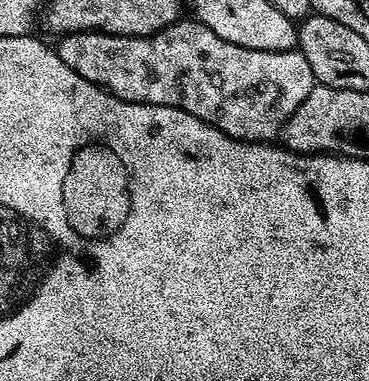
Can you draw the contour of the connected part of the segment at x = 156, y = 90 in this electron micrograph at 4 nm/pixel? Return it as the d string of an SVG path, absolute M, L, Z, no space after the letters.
M181 17L152 35L75 31L59 36L55 49L78 77L86 77L122 101L177 107L247 143L275 140L294 109L318 85L314 69L298 49L242 49L222 41L195 17Z

